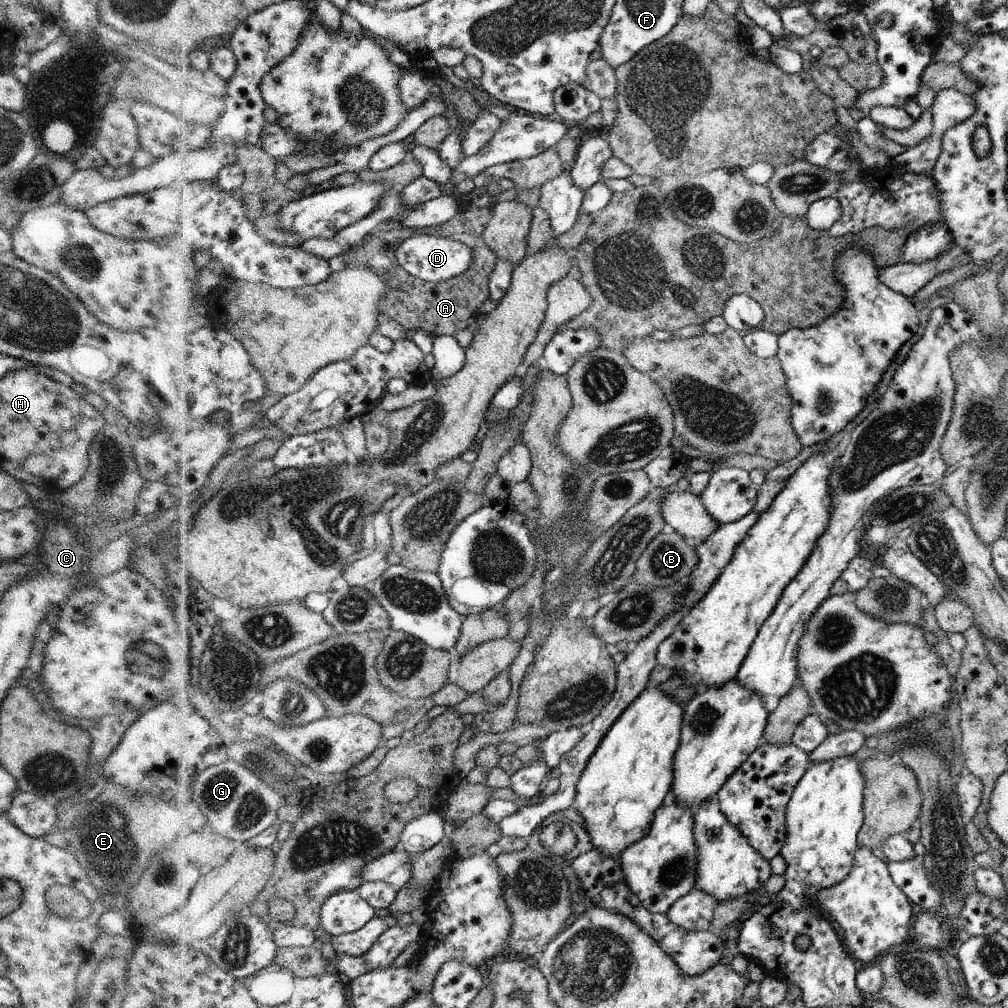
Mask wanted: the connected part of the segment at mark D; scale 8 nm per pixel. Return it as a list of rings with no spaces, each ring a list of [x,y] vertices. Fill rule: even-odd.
[[[420,232],[398,250],[398,259],[407,271],[417,278],[426,282],[441,283],[466,272],[474,262],[474,250],[458,240],[440,236],[431,238],[424,232]]]

